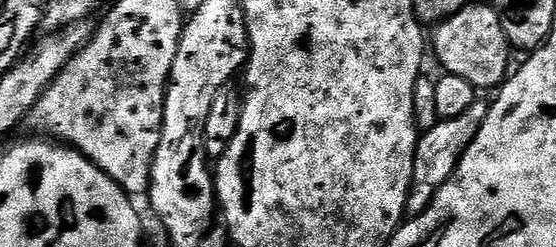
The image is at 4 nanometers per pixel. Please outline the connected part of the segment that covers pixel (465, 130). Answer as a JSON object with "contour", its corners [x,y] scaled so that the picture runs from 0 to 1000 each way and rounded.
{"contour":[[[856,405],[849,437],[842,437],[829,470],[797,478],[784,502],[784,518],[761,526],[754,538],[748,583],[748,632],[741,648],[741,745],[734,777],[732,870],[761,866],[777,826],[784,777],[806,745],[806,729],[820,696],[835,615],[856,567],[856,534],[871,518],[871,486],[878,486],[881,413]]]}

